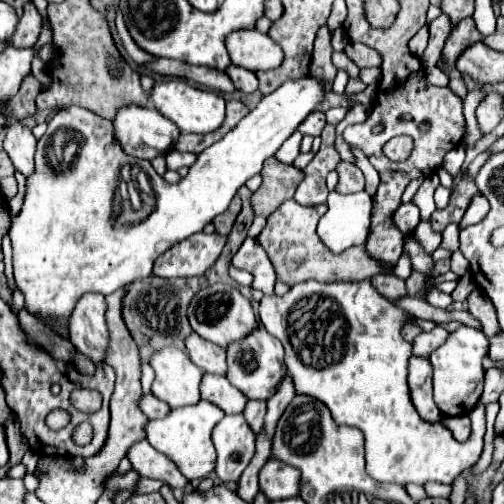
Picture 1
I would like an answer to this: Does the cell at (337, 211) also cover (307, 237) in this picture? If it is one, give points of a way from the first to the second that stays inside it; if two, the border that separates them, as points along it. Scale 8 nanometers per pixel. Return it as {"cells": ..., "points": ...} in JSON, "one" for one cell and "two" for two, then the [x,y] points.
{"cells":"two","points":[[327,204],[327,211],[318,223],[317,232],[322,243],[325,246],[329,246],[329,250],[335,254]]}

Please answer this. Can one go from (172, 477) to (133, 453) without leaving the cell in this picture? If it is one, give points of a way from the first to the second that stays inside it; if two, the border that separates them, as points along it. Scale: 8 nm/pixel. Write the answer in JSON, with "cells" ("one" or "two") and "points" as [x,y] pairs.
{"cells":"one","points":[[152,469]]}

